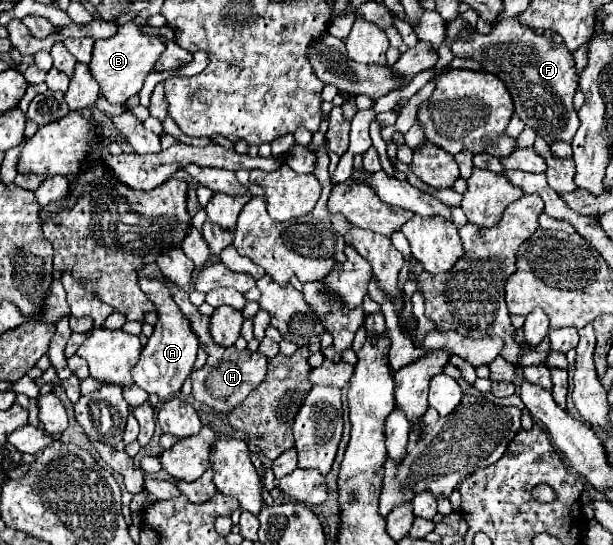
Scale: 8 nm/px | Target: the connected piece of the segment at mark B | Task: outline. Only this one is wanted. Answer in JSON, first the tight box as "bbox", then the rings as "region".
{"bbox":[89,22,165,104],"region":[[[125,22],[117,28],[117,34],[107,40],[95,40],[93,60],[89,64],[93,78],[99,82],[101,92],[111,104],[125,104],[133,94],[143,88],[147,74],[153,70],[155,62],[161,58],[165,42],[159,36],[149,36],[135,22]]]}

